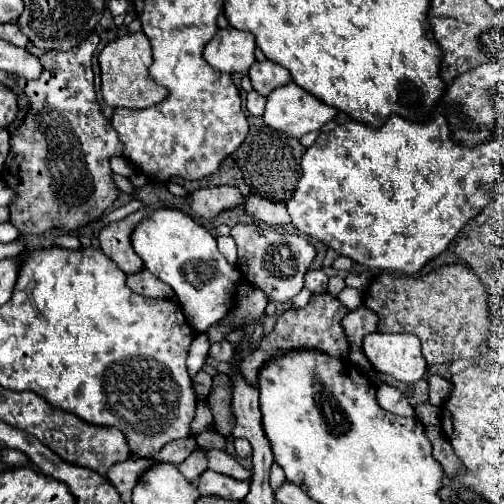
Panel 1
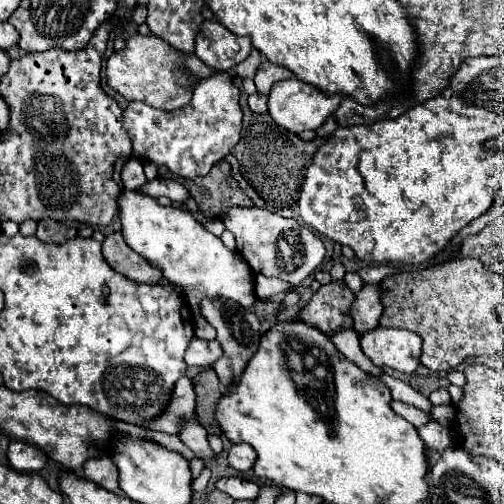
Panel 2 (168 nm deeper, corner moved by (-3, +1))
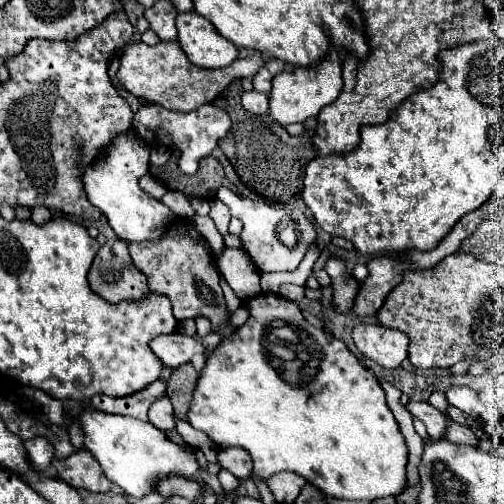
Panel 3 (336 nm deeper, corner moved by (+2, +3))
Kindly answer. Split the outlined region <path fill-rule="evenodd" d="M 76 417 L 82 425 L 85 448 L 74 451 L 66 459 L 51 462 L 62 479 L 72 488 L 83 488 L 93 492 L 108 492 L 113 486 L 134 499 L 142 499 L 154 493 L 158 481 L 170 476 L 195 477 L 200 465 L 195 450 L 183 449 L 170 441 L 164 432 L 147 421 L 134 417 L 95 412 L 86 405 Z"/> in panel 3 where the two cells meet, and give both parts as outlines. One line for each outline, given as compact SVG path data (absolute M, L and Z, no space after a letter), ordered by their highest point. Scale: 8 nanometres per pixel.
M86 405L81 410L76 419L83 427L85 449L94 455L113 486L130 497L142 499L145 495L154 493L158 481L164 478L191 478L198 473L200 465L196 461L195 450L191 447L183 449L151 423L124 415L95 412Z
M85 448L74 451L66 459L51 462L62 479L72 488L83 488L93 492L108 492L113 489L112 482L102 472L94 455Z

